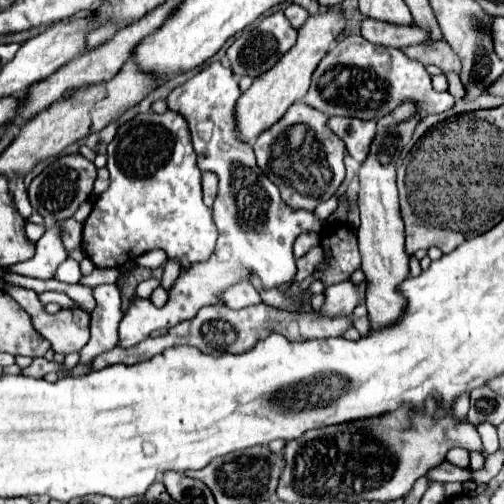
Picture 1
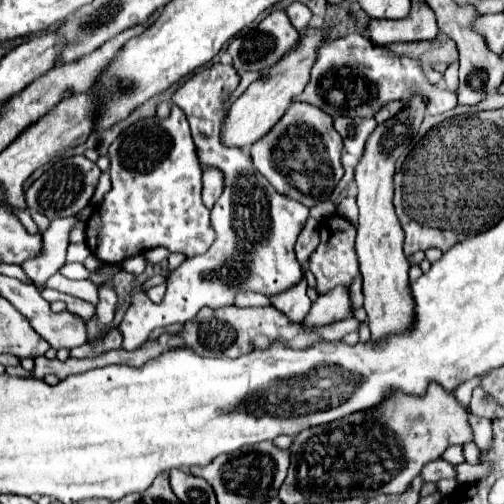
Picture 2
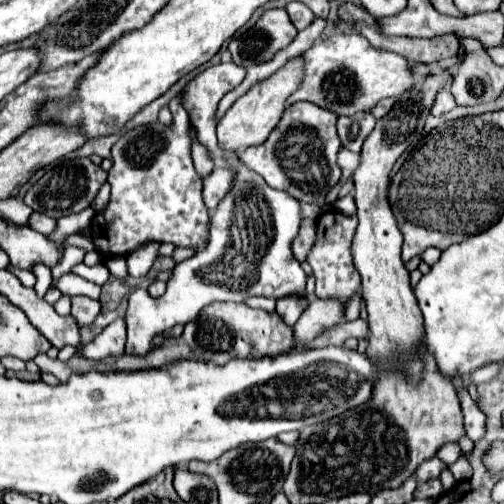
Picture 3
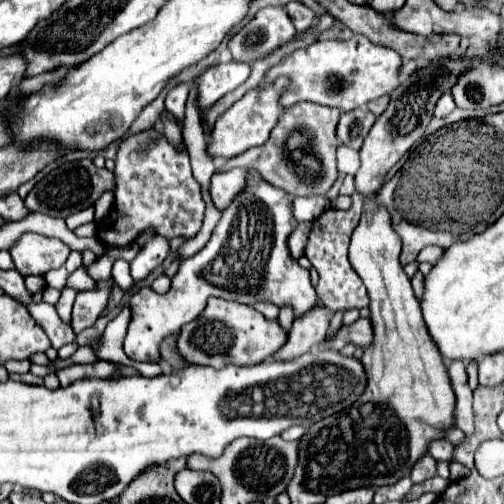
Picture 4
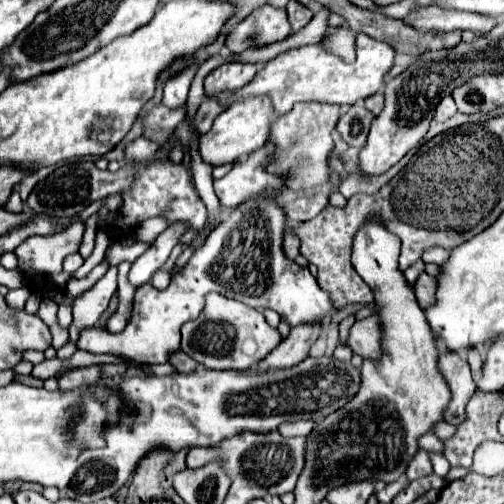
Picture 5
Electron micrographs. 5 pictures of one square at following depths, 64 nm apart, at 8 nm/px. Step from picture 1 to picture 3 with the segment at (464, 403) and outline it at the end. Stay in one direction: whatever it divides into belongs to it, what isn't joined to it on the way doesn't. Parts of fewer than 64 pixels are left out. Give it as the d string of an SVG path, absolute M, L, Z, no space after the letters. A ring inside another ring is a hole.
M490 362L490 364L486 364L486 366L478 368L470 378L466 378L466 380L464 380L464 384L468 386L470 382L474 382L474 384L490 382L494 376L498 376L498 374L500 374L500 366L502 366L502 362Z

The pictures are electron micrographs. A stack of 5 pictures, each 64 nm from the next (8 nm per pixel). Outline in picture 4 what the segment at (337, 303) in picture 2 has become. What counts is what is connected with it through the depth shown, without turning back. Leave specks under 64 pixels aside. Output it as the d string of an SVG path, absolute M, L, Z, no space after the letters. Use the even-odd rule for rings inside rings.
M324 306L308 312L308 316L300 318L300 320L294 320L294 326L288 334L288 342L272 358L276 362L290 362L290 360L306 354L310 350L310 346L314 346L316 342L322 342L326 338L328 322L330 322L330 312Z

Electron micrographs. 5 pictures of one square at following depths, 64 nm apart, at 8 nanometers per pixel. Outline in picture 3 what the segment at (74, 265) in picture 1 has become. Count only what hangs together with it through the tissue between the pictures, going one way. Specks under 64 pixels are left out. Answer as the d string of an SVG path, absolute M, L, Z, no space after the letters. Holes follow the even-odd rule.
M100 262L96 266L78 264L76 268L72 268L72 272L78 274L78 276L82 276L82 278L86 278L86 280L90 280L90 282L94 282L94 284L100 284L100 286L110 278L110 272L108 272L106 262Z

